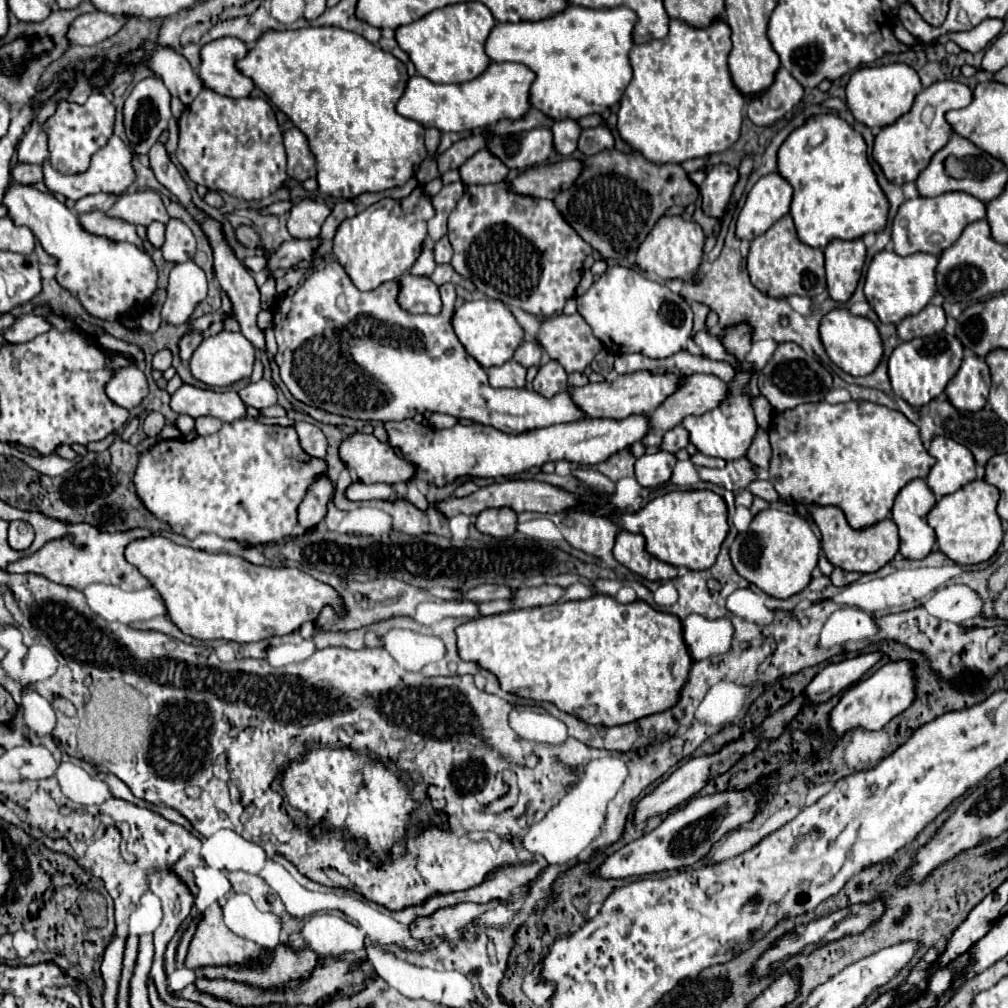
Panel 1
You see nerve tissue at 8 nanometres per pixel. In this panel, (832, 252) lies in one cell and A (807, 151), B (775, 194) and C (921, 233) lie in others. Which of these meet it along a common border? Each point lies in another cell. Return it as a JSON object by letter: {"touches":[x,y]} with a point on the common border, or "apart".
{"A":{"touches":[842,239]},"B":"apart","C":"apart"}

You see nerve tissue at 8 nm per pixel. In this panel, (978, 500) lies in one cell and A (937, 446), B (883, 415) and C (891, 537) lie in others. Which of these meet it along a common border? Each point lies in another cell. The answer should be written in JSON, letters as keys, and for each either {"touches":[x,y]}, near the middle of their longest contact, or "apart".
{"A":{"touches":[957,489]},"B":"apart","C":"apart"}

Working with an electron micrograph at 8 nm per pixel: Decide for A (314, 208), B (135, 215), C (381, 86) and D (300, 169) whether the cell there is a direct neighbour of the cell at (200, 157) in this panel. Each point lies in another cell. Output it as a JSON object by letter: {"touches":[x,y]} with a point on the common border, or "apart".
{"A":"apart","B":"apart","C":{"touches":[270,103]},"D":{"touches":[286,153]}}

